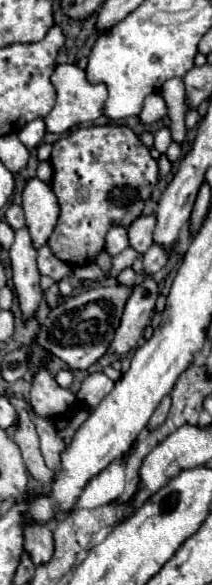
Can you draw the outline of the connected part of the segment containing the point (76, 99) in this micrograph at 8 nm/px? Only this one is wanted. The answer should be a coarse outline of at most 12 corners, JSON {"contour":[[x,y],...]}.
{"contour":[[75,64],[55,68],[57,102],[47,132],[103,116],[105,84],[91,84]]}

